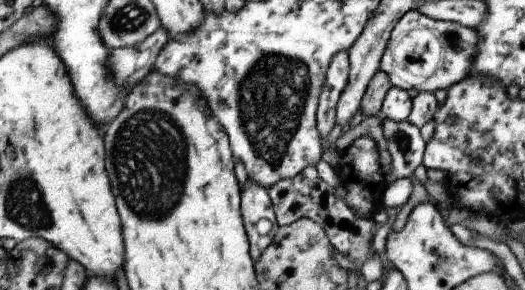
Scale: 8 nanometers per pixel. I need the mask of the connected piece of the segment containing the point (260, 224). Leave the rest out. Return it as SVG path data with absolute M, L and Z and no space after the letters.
M248 179L242 189L240 211L250 244L250 257L257 262L280 229L268 190Z

